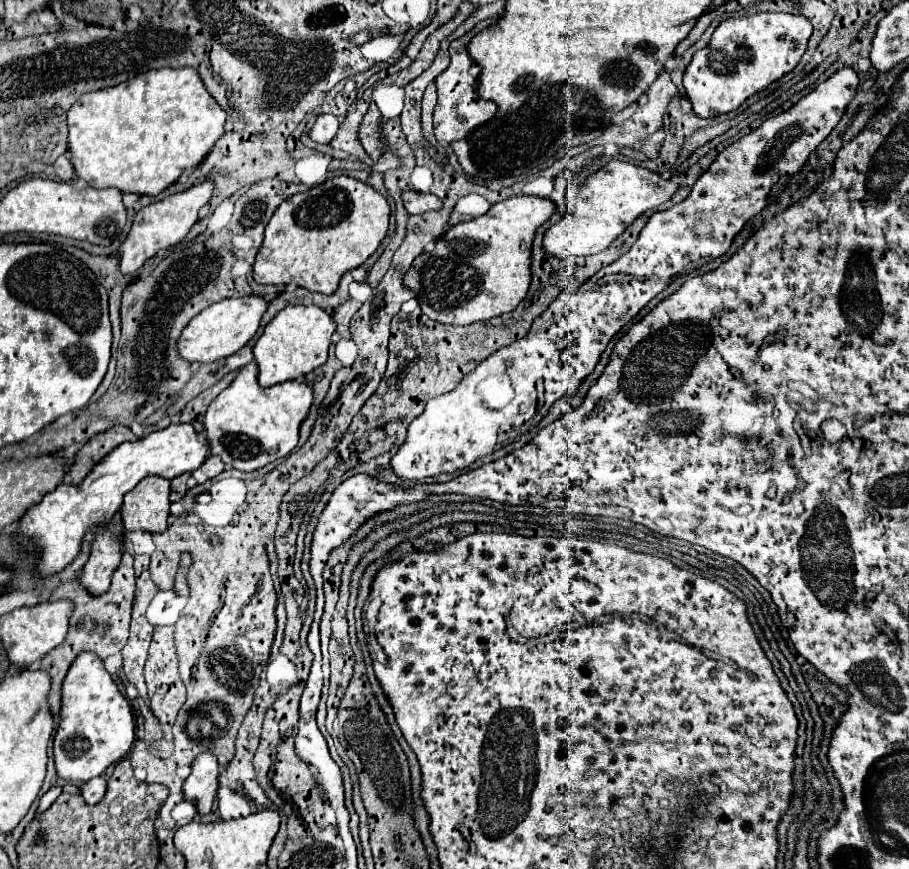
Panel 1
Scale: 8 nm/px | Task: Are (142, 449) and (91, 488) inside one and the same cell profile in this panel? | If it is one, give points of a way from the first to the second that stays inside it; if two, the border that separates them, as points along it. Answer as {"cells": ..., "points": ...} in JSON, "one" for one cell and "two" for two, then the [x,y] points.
{"cells":"one","points":[[122,465],[113,482]]}

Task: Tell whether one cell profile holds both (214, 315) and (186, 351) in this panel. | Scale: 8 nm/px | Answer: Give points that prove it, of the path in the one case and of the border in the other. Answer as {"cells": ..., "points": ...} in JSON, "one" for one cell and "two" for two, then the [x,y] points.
{"cells":"one","points":[[204,335]]}

